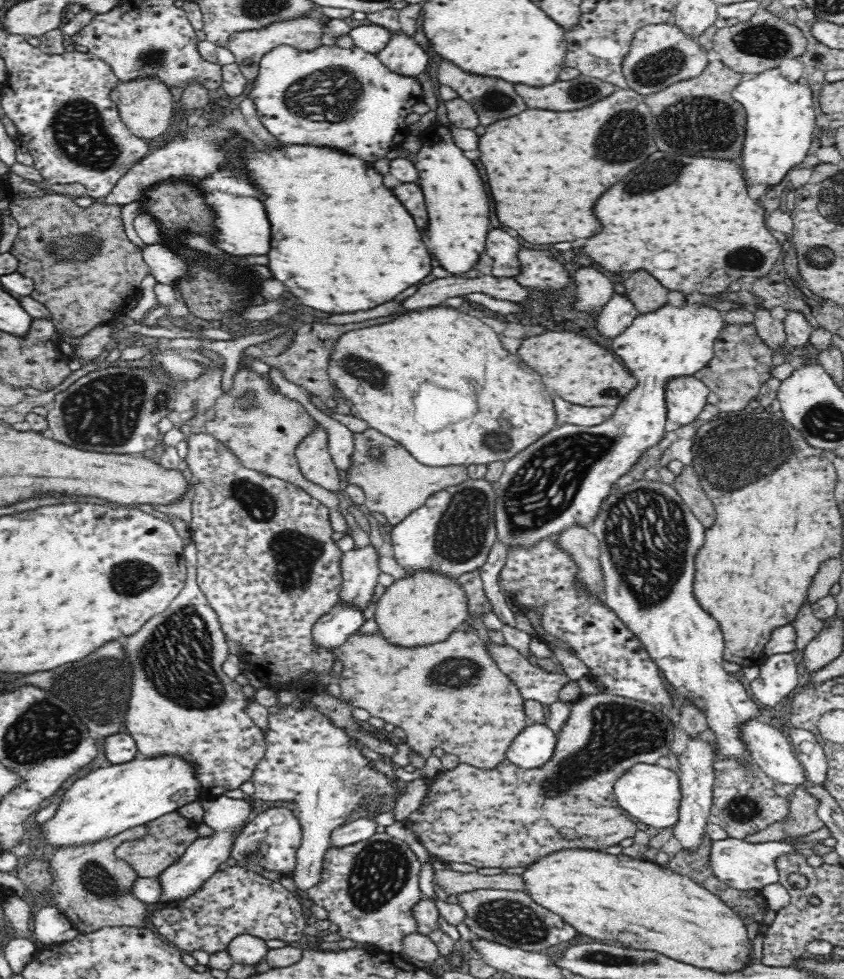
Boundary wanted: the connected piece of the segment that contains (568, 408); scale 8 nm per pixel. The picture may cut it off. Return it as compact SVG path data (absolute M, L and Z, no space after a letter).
M554 396L556 404L556 422L558 425L576 425L595 427L612 416L615 407L574 406L560 396Z

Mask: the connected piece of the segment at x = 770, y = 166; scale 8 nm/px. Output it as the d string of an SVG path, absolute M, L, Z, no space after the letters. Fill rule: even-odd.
M774 68L765 70L762 74L758 74L754 79L740 82L740 84L732 90L732 96L736 102L739 102L745 108L745 114L747 117L747 122L745 124L746 140L744 140L744 144L742 144L742 154L740 154L740 164L738 164L738 166L740 166L740 170L742 170L742 174L744 174L744 182L746 182L746 186L748 186L748 188L752 188L752 186L764 184L764 186L767 186L768 188L780 184L790 170L797 168L798 164L801 164L802 160L804 160L804 157L806 156L806 152L808 152L808 149L810 148L810 143L812 142L812 132L814 132L814 128L816 128L816 111L814 110L814 106L817 106L817 101L813 97L810 87L805 81L790 82L779 73L777 68Z

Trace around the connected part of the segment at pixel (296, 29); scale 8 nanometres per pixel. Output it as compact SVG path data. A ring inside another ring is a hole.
M307 15L304 18L288 20L288 22L276 22L276 24L264 26L260 30L234 33L232 37L229 37L226 47L233 52L235 62L240 67L242 74L248 81L254 82L258 78L259 62L270 50L274 50L278 46L291 46L300 52L308 52L322 46L321 38L326 21L326 18L323 17Z

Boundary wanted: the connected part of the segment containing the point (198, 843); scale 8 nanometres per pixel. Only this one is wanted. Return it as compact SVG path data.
M224 795L210 801L202 801L204 807L203 823L212 829L210 836L200 836L185 850L182 858L170 866L158 878L164 894L160 901L172 904L194 894L219 870L219 866L231 858L236 838L241 834L252 814L255 804L248 798L226 798Z

